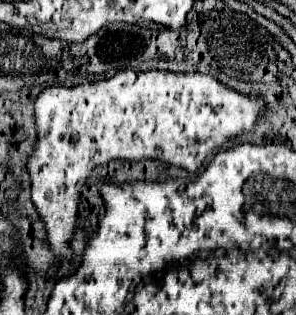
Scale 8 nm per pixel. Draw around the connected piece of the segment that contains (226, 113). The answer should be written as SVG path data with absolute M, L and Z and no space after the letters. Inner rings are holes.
M121 69L111 79L89 81L77 87L51 87L45 89L35 101L37 147L29 159L31 173L31 199L37 205L39 217L49 233L49 245L57 257L73 257L69 247L77 223L77 195L97 165L109 159L145 159L159 157L163 163L173 163L189 171L197 171L209 151L229 143L241 131L255 127L263 111L259 97L239 95L237 91L221 85L215 77L203 73L171 73L171 71L135 71Z

